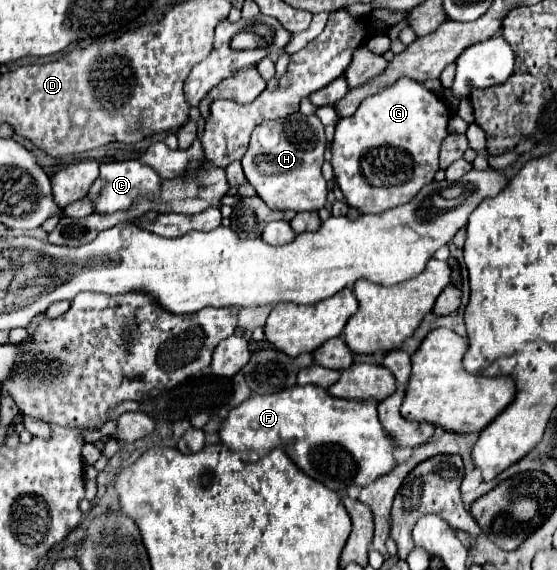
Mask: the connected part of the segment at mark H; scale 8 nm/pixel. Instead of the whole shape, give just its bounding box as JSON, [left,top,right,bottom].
[242,113,328,211]

